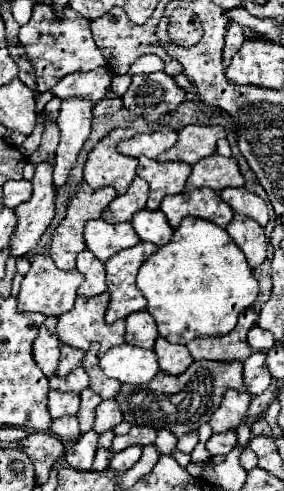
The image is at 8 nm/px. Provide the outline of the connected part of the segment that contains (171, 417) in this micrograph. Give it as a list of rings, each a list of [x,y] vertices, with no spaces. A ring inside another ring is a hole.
[[[194,361],[182,375],[164,375],[160,371],[148,385],[122,385],[116,401],[128,423],[152,429],[170,429],[176,437],[182,437],[184,433],[208,423],[210,415],[218,409],[226,389],[246,391],[240,361]]]

